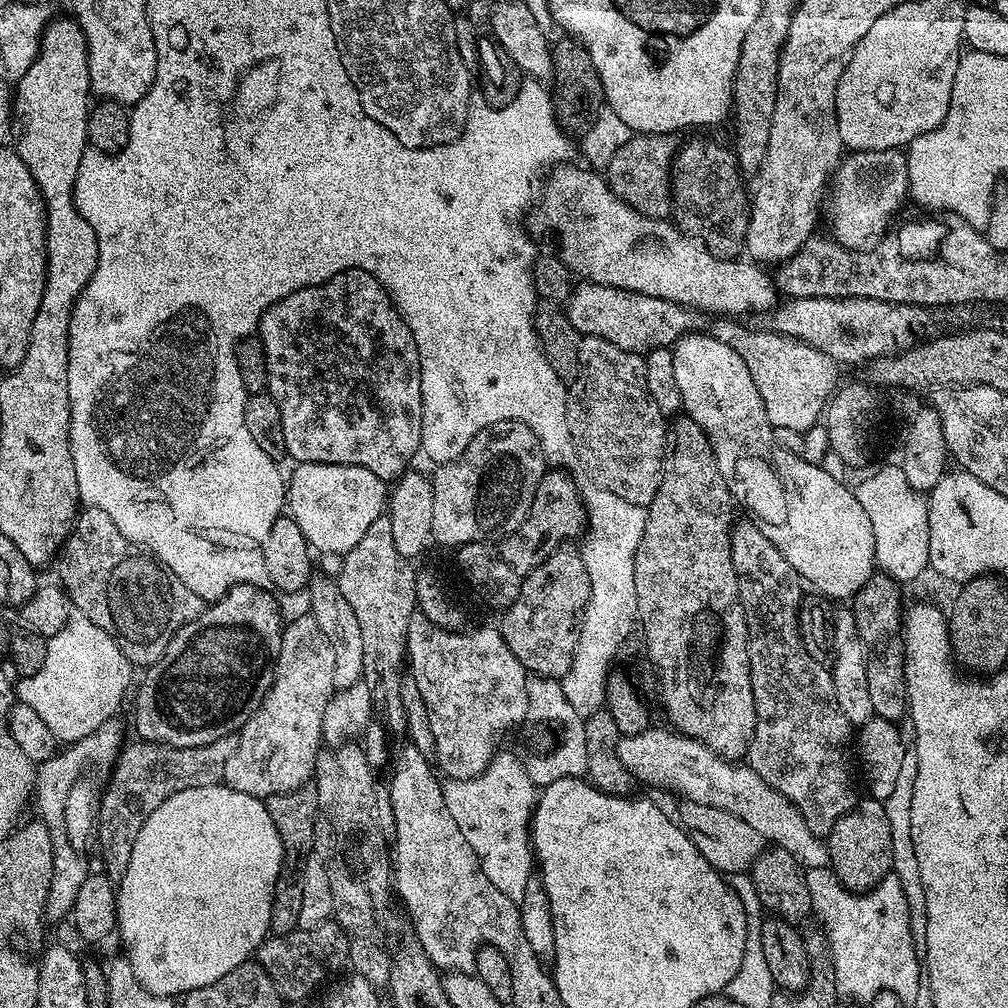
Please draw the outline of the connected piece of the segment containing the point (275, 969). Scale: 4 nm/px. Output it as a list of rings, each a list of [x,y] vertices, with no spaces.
[[[325,922],[281,936],[269,935],[256,949],[255,959],[264,967],[266,974],[276,983],[285,1001],[304,1000],[331,972],[348,964],[349,933],[335,922]]]

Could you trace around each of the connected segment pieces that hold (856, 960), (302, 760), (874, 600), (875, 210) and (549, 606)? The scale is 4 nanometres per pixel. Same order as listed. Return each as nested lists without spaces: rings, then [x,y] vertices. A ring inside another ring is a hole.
[[[831,867],[813,868],[810,883],[814,893],[814,912],[824,925],[822,931],[828,937],[828,951],[832,954],[836,990],[841,997],[871,1002],[879,992],[893,992],[906,1002],[915,1001],[922,990],[922,956],[918,942],[912,937],[910,910],[906,906],[906,894],[902,894],[902,882],[894,874],[882,878],[868,892],[852,892],[841,884]]]
[[[304,614],[297,620],[289,619],[284,626],[282,646],[276,659],[276,677],[272,689],[261,702],[260,709],[245,722],[238,735],[240,741],[226,762],[223,783],[242,794],[267,798],[283,792],[293,792],[295,788],[305,787],[313,779],[321,755],[322,737],[324,735],[324,715],[326,706],[338,691],[334,682],[334,650],[326,634],[311,614]]]
[[[873,574],[850,600],[854,622],[864,647],[868,649],[866,674],[870,682],[870,706],[882,719],[900,722],[908,711],[908,687],[904,677],[904,614],[906,604],[900,601],[901,585],[885,574]]]
[[[895,148],[849,153],[837,163],[830,176],[830,187],[826,192],[827,231],[842,246],[866,248],[893,227],[892,219],[899,214],[904,199],[909,199],[908,157]]]
[[[571,547],[557,548],[528,575],[518,598],[503,613],[504,621],[498,624],[506,646],[510,646],[520,665],[529,673],[545,678],[563,678],[568,675],[584,623],[584,608],[590,598],[590,574],[586,574],[584,560],[579,551],[571,552],[568,548]]]

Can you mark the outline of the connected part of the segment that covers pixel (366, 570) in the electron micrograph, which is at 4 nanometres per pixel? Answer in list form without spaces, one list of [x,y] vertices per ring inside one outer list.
[[[387,514],[371,524],[370,530],[362,534],[362,542],[358,542],[358,546],[343,553],[341,574],[335,577],[335,582],[342,590],[342,598],[350,602],[350,610],[354,610],[358,626],[362,626],[365,665],[405,663],[410,618],[418,610],[418,572],[412,567],[413,561],[398,554],[398,546],[394,546],[394,533],[390,530]]]

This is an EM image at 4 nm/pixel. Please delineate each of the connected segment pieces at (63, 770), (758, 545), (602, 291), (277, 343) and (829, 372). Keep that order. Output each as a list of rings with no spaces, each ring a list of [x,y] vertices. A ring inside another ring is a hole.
[[[113,718],[102,722],[94,734],[86,738],[69,743],[68,748],[61,751],[49,760],[42,761],[34,768],[34,808],[35,815],[43,820],[49,828],[56,830],[64,823],[64,811],[66,810],[66,798],[70,794],[70,786],[74,786],[91,768],[111,769],[120,757],[120,750],[126,743],[124,728],[119,724],[119,719]]]
[[[737,519],[732,526],[732,561],[734,562],[734,574],[738,578],[740,605],[744,611],[746,626],[748,627],[750,684],[754,690],[754,706],[756,707],[756,729],[752,731],[752,740],[748,743],[746,763],[763,780],[770,782],[770,786],[774,786],[774,790],[778,790],[799,810],[802,818],[806,818],[806,826],[810,826],[812,832],[827,834],[831,832],[834,822],[838,822],[838,818],[842,818],[858,803],[858,795],[856,796],[856,772],[852,769],[852,754],[854,758],[854,752],[852,748],[852,752],[848,749],[848,743],[851,745],[854,740],[854,725],[846,718],[846,714],[842,714],[842,706],[838,706],[838,698],[834,698],[834,682],[832,681],[831,671],[825,665],[823,668],[808,653],[809,645],[806,643],[800,630],[800,605],[802,603],[802,591],[800,592],[800,586],[802,587],[801,577],[795,572],[790,562],[775,548],[774,543],[766,538],[766,535],[760,529],[760,525],[751,519],[748,520]]]
[[[580,282],[573,287],[566,301],[566,311],[570,318],[570,326],[580,332],[581,337],[597,336],[606,342],[614,342],[627,352],[647,354],[650,346],[650,332],[654,328],[654,302],[650,296],[628,292],[624,288],[611,288],[605,284]]]
[[[351,268],[342,274],[334,274],[334,278],[330,278],[321,284],[315,284],[309,288],[303,288],[297,292],[291,292],[286,298],[282,298],[278,302],[274,302],[274,306],[270,306],[262,314],[260,326],[258,329],[258,337],[260,336],[260,344],[264,347],[264,368],[268,371],[268,385],[266,391],[269,396],[274,398],[274,402],[278,402],[278,411],[282,413],[282,434],[284,435],[284,450],[290,457],[293,456],[293,461],[302,464],[353,464],[354,466],[362,466],[366,470],[370,470],[374,474],[378,474],[378,478],[385,482],[395,482],[409,471],[412,459],[415,458],[416,452],[421,451],[420,439],[422,438],[422,384],[423,380],[420,377],[420,359],[418,358],[418,346],[414,342],[414,334],[410,334],[410,326],[406,326],[406,322],[400,317],[400,312],[393,304],[391,297],[388,296],[387,290],[378,282],[378,278],[371,276],[366,270],[361,268]]]
[[[722,318],[716,323],[710,328],[710,335],[733,347],[742,356],[774,428],[785,427],[803,433],[818,423],[838,388],[835,360],[822,354],[822,350],[789,336],[781,336],[779,332],[755,332],[752,328],[743,328],[740,325],[743,323],[734,318]]]

